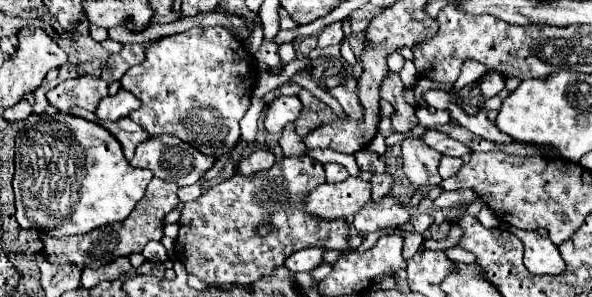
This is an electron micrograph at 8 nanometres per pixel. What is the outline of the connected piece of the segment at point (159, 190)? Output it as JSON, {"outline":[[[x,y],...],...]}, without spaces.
{"outline":[[[152,178],[144,198],[122,224],[108,224],[106,228],[98,228],[82,236],[66,236],[66,238],[52,238],[48,234],[40,234],[40,240],[44,242],[42,254],[46,256],[46,260],[50,260],[50,264],[78,264],[84,268],[100,268],[120,256],[142,252],[150,240],[160,240],[164,236],[162,220],[180,202],[176,190],[178,190],[176,184]]]}

